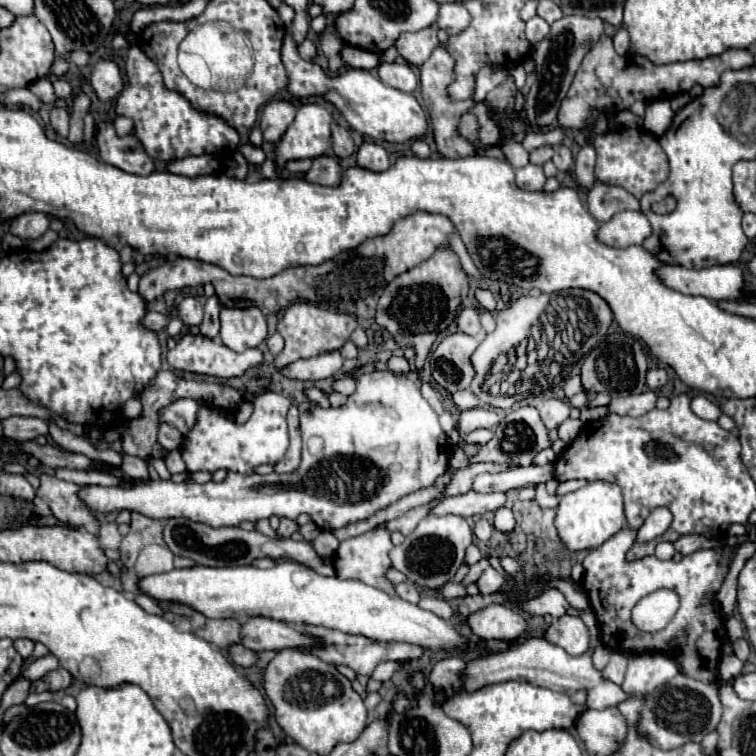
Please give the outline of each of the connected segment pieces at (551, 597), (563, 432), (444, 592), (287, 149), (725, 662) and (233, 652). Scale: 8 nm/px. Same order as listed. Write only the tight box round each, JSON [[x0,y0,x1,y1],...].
[[521,588,569,618],[559,418,583,444],[441,582,466,600],[277,104,331,166],[717,654,743,682],[229,644,257,668]]

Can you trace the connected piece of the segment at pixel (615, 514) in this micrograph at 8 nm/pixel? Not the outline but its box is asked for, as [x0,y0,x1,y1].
[555,482,625,550]

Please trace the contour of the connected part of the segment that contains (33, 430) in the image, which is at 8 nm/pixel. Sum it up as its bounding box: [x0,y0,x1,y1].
[3,416,49,442]

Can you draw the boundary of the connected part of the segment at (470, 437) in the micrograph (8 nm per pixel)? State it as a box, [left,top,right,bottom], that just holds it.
[465,430,491,444]

